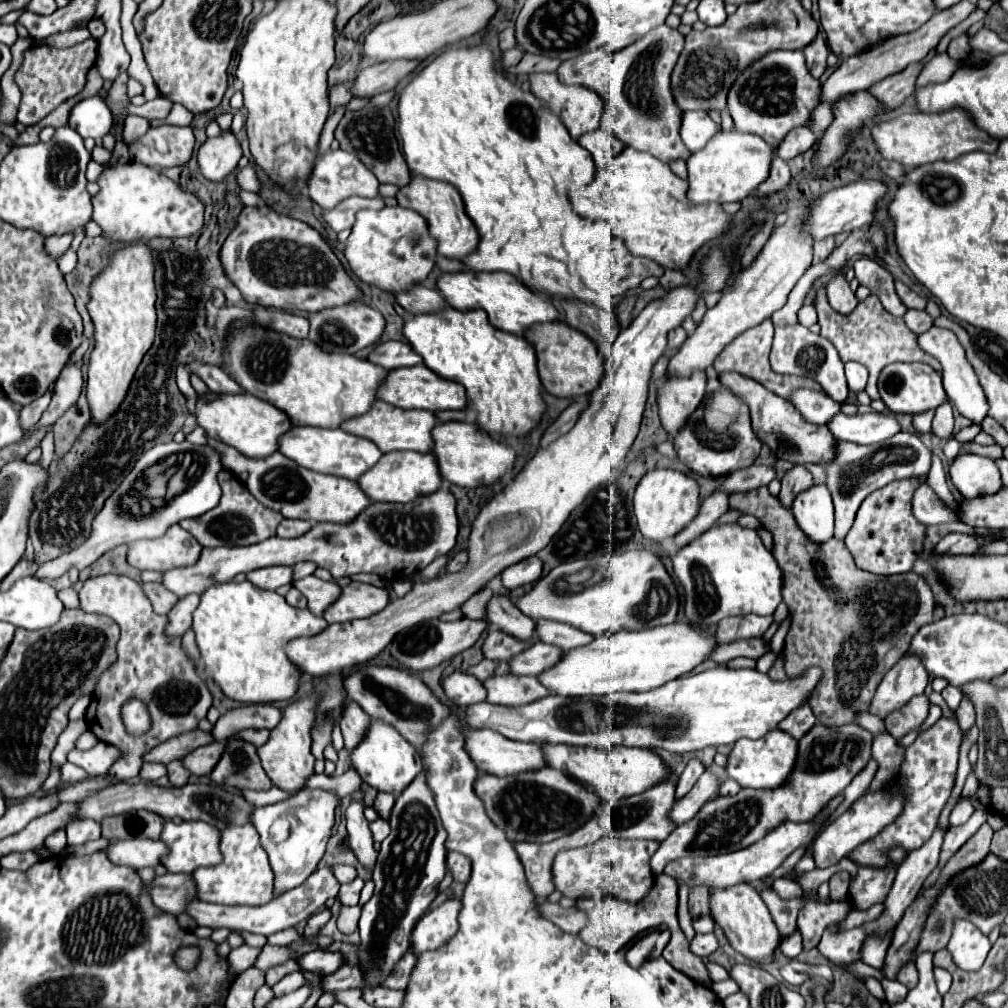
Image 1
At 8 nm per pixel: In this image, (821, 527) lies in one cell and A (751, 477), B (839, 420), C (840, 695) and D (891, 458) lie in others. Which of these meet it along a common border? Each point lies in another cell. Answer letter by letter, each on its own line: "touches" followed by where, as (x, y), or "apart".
A: apart
B: apart
C: touches (804, 533)
D: touches (833, 507)

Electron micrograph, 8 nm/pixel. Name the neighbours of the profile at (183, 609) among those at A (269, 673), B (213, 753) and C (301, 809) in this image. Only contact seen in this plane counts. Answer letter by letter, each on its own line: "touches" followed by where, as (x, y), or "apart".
A: touches (193, 611)
B: apart
C: apart

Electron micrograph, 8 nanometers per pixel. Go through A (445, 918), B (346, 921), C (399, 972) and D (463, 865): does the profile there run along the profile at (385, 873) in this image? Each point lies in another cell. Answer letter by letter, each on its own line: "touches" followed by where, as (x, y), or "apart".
A: touches (416, 923)
B: touches (360, 916)
C: touches (395, 966)
D: touches (445, 860)

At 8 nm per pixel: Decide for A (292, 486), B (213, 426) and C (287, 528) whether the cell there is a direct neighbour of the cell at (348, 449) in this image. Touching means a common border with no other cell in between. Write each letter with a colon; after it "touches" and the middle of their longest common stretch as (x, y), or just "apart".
A: touches (314, 469)
B: touches (281, 436)
C: apart

